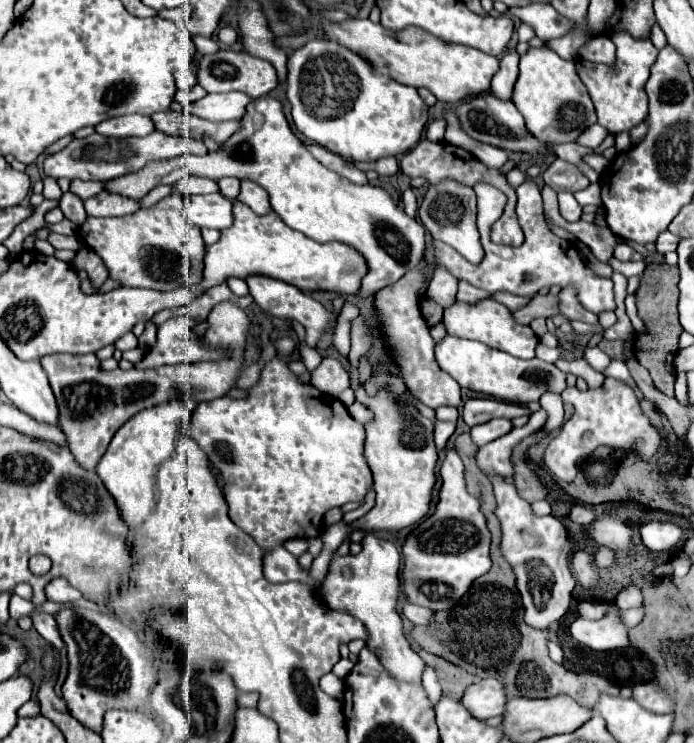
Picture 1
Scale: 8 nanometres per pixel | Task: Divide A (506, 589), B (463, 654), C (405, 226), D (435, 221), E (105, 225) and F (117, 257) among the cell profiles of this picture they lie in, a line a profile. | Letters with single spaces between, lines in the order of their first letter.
A B
C
D
E F

